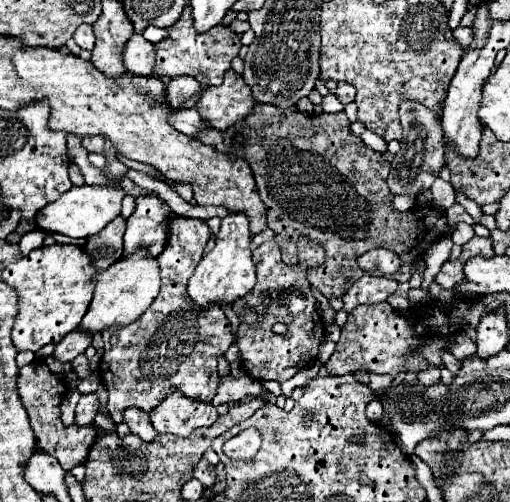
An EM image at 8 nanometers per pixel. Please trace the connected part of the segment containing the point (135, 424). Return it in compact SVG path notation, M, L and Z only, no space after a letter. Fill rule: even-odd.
M132 408L132 410L126 410L124 412L124 422L130 426L132 434L140 436L144 442L154 442L158 432L154 430L152 422L150 422L150 416L144 414L140 408Z

